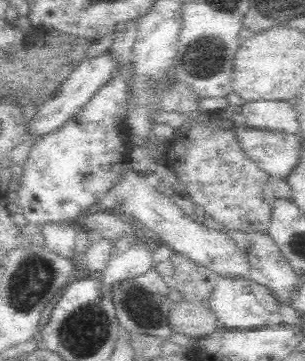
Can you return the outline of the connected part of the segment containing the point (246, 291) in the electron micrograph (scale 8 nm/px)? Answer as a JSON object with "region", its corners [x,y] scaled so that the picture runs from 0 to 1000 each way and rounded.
{"region":[[[718,762],[698,809],[679,837],[682,853],[708,881],[711,906],[748,906],[770,914],[833,914],[866,903],[902,903],[925,898],[915,864],[921,837],[866,789],[839,784],[813,765],[761,767]]]}

